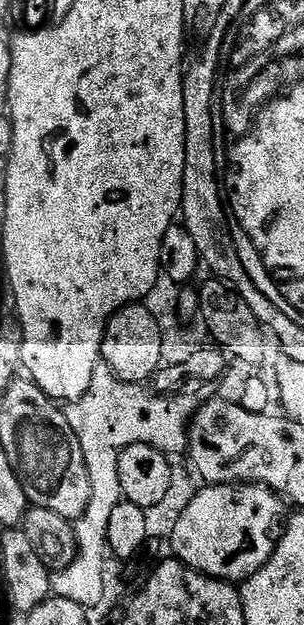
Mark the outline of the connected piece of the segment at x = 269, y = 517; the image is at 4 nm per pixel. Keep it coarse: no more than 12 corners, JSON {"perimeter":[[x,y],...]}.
{"perimeter":[[208,484],[168,542],[234,584],[276,550],[286,506],[268,486]]}

